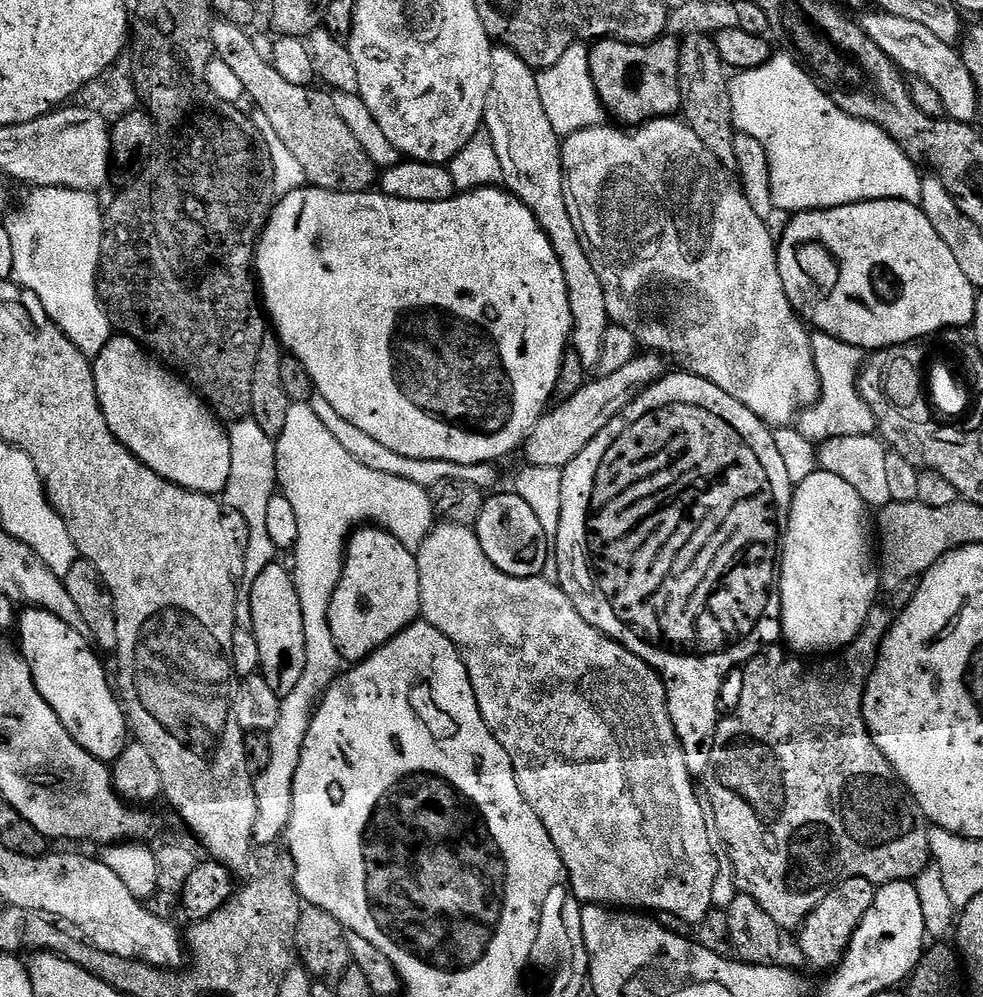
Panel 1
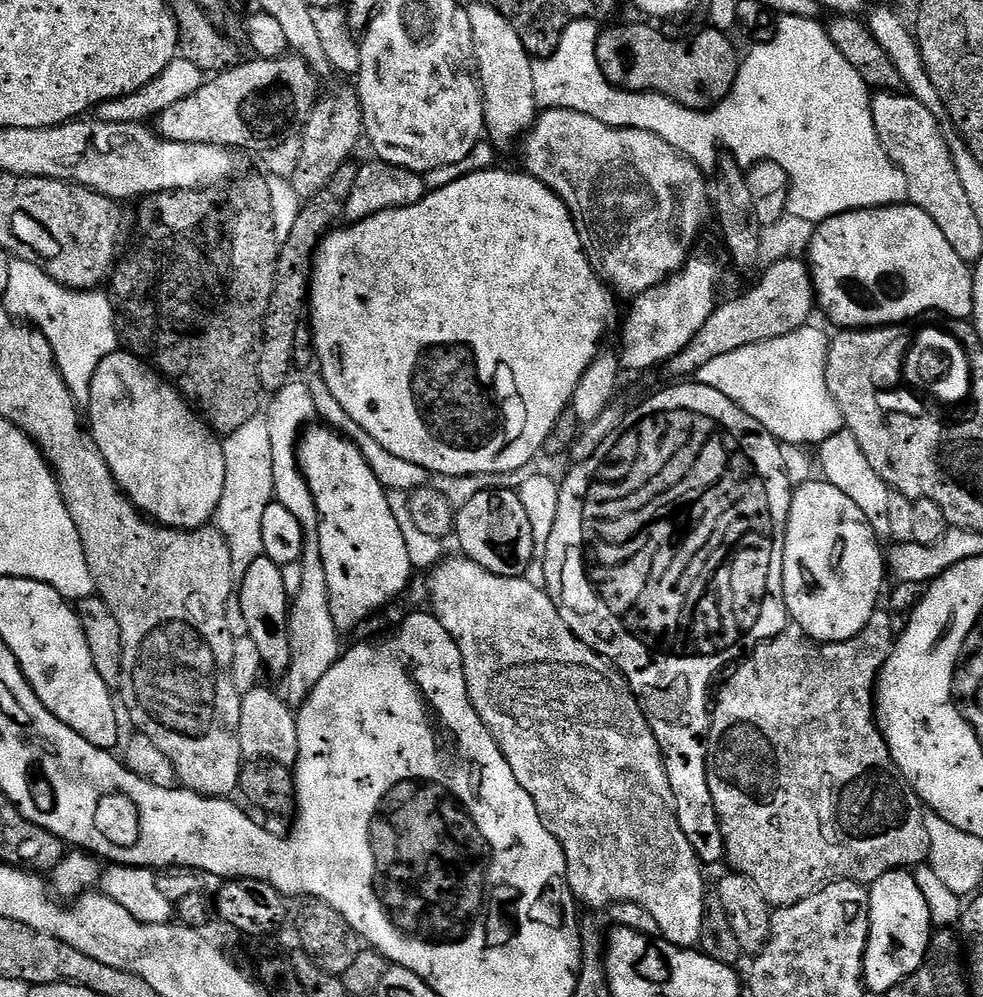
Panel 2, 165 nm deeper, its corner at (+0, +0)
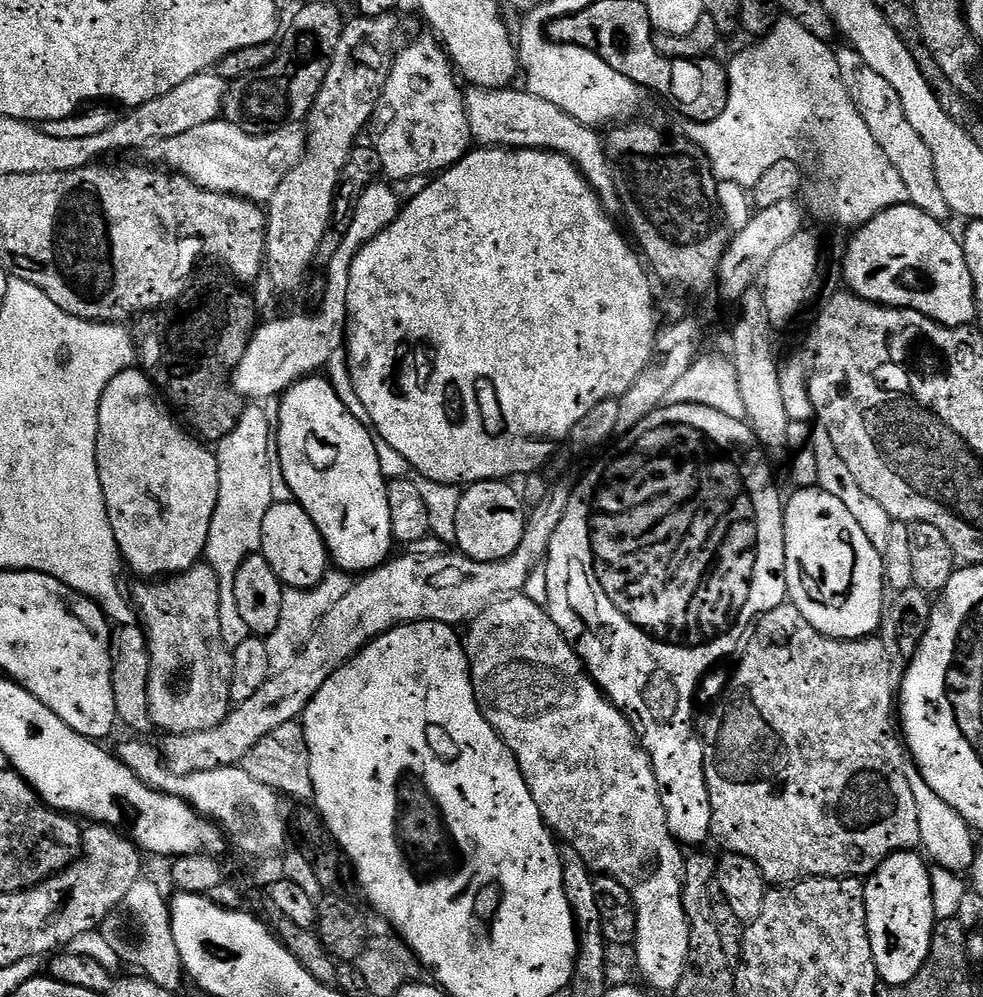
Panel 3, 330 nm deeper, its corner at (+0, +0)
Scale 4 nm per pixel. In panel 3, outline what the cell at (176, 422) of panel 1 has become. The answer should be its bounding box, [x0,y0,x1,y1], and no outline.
[96,366,218,578]

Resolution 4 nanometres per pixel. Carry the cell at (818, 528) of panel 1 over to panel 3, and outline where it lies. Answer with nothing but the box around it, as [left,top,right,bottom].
[784,486,886,640]

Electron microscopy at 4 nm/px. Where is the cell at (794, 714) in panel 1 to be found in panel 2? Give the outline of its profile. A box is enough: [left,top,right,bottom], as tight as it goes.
[708,610,930,908]

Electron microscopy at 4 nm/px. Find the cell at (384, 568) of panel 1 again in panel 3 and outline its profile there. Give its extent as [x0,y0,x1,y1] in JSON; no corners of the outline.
[275,374,394,574]

